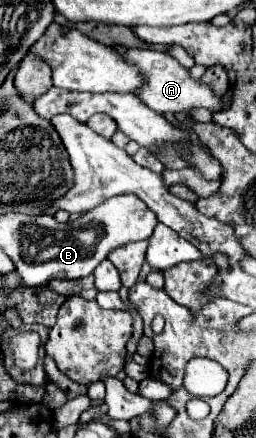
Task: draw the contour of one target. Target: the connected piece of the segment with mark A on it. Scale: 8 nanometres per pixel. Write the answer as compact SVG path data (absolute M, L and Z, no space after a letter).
M116 47L128 61L132 61L132 65L140 67L146 83L140 89L138 97L140 101L144 101L152 111L160 113L160 115L176 115L176 113L190 113L194 109L208 109L212 113L218 113L226 107L224 99L220 95L216 95L210 85L204 85L200 79L190 77L190 71L186 67L182 67L174 57L170 57L168 53L162 51L154 51L154 49L124 49L124 47Z

